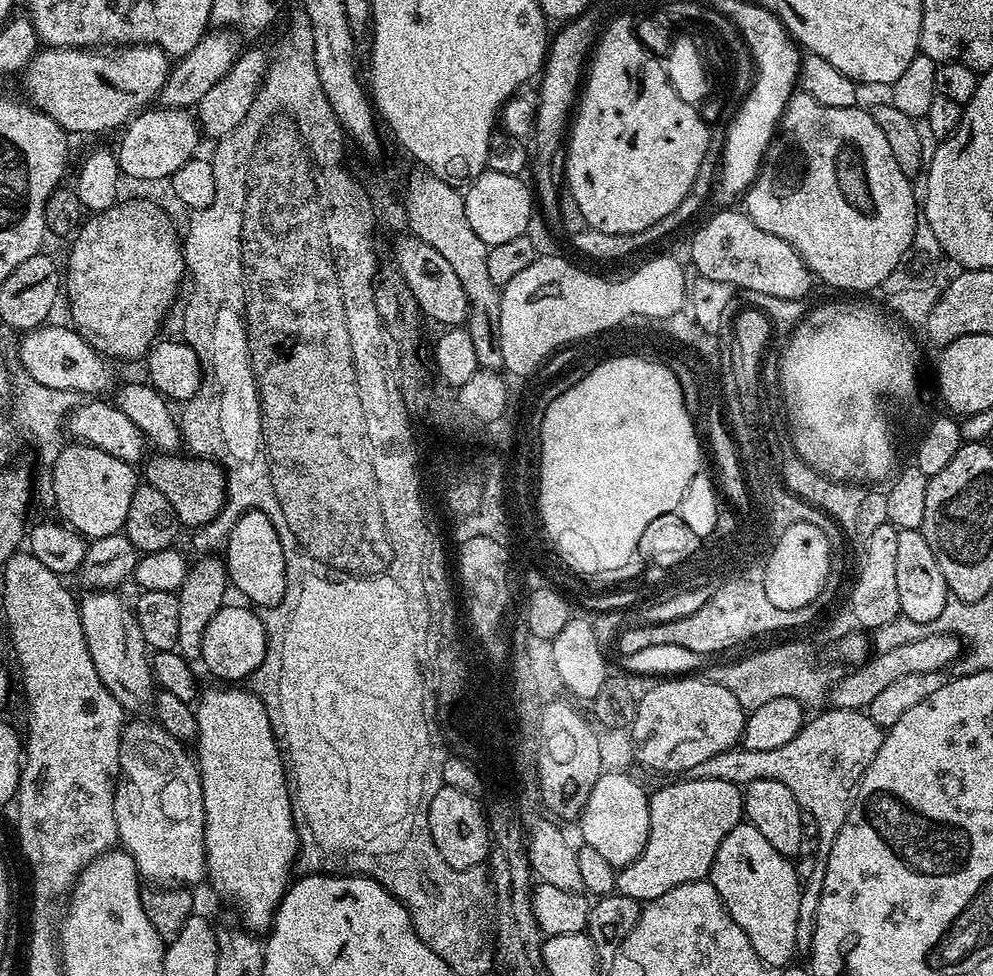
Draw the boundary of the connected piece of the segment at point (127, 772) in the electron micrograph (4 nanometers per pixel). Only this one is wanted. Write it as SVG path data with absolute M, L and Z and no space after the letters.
M144 718L133 719L136 720L133 724L125 723L120 733L120 783L114 798L118 840L145 881L156 886L193 886L206 876L200 769L193 753L178 738L168 734L158 722L140 719Z

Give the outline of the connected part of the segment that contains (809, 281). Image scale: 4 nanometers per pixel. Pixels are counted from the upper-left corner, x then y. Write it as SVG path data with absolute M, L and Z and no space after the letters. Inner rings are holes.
M720 210L692 236L692 264L696 272L715 282L728 283L735 290L752 290L758 294L770 294L783 300L804 300L814 285L812 271L804 265L804 259L782 238L766 234L743 211Z

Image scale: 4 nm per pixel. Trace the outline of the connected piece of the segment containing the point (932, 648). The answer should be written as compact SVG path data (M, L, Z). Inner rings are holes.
M939 630L926 634L914 642L903 643L886 653L876 652L869 655L863 662L855 665L853 672L848 672L839 677L832 685L830 691L830 704L833 708L854 708L867 710L874 697L885 688L890 682L903 678L906 674L918 674L919 676L931 677L932 672L940 672L948 668L952 663L959 661L962 656L962 641L960 637L950 632Z

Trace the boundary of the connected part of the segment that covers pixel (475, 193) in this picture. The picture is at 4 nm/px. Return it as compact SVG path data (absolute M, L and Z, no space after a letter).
M485 170L467 185L463 193L466 206L466 218L470 218L470 226L474 226L474 234L482 238L489 246L510 242L510 238L518 238L529 231L528 223L532 220L532 204L534 208L534 192L523 184L520 176Z

